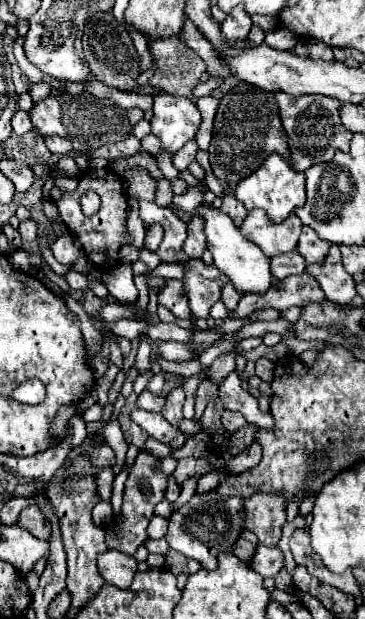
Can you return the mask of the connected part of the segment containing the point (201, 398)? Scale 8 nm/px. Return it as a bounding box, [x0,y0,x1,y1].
[195,378,217,420]

